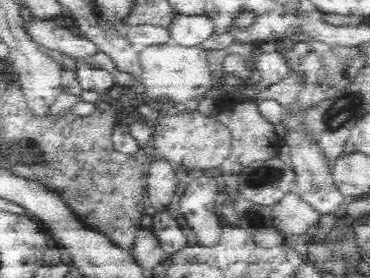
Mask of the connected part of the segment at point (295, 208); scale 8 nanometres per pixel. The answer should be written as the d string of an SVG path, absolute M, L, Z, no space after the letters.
M291 191L271 207L274 225L281 230L284 237L306 234L311 227L317 225L321 217L312 205Z

